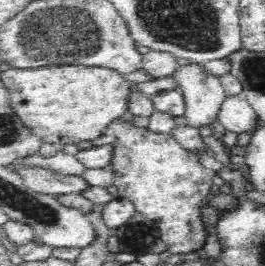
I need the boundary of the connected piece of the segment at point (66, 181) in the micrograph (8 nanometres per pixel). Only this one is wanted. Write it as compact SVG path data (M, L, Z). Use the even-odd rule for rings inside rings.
M22 168L19 173L28 189L55 197L82 194L92 187L82 172L81 174L63 175L43 169Z

